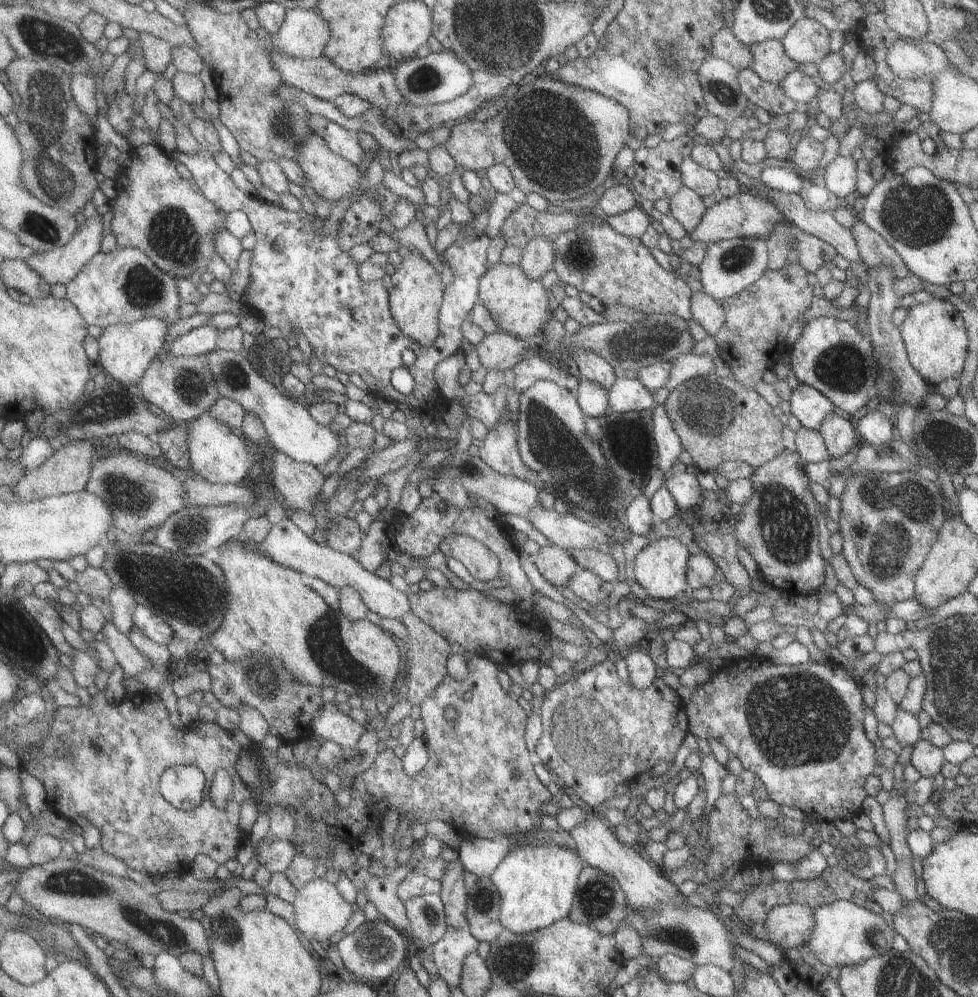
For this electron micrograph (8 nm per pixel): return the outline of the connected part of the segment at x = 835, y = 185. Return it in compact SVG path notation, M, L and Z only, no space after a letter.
M838 155L822 170L822 178L826 190L836 197L846 197L857 190L856 161L851 156Z

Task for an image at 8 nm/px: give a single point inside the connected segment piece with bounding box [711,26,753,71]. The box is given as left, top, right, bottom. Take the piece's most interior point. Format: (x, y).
(725, 45)

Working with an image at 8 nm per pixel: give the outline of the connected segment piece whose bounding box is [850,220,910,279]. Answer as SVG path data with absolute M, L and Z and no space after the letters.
M858 220L852 224L850 232L860 254L860 259L869 268L890 268L897 279L908 278L910 272L906 269L898 252L878 234Z

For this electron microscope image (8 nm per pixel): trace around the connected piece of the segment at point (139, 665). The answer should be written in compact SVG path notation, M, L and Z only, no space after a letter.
M106 622L102 632L106 635L107 644L110 646L119 664L124 666L127 677L138 676L140 672L149 671L152 666L152 660L146 658L129 638L129 634L120 632L113 622Z

